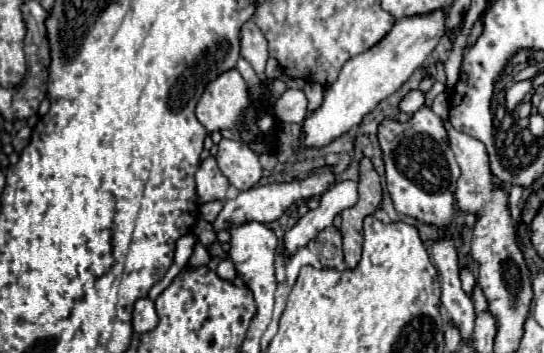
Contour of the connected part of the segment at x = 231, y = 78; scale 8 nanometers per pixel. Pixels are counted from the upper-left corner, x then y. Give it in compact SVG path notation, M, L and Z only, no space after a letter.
M231 68L205 86L205 92L197 102L195 114L207 132L223 128L237 130L237 118L241 118L241 110L247 104L247 84L237 68Z

